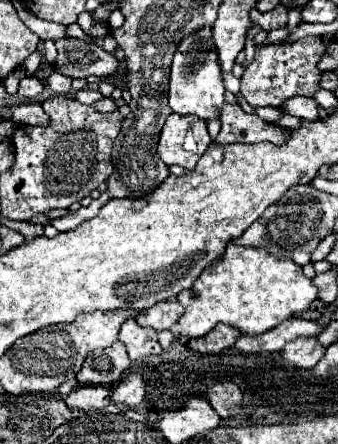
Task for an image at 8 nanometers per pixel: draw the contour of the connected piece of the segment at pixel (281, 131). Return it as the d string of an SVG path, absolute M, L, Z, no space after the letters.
M223 104L221 132L215 138L217 144L233 144L233 142L273 142L277 146L285 144L291 138L291 130L273 122L261 120L257 114L247 114L239 104Z

